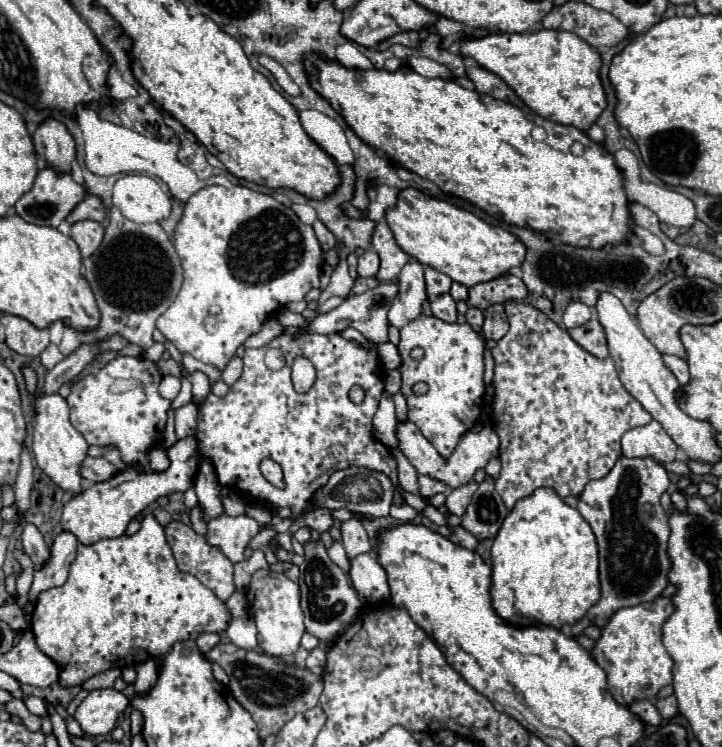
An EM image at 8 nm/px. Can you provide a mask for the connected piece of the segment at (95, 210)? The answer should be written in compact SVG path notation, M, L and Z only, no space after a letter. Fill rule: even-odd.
M92 195L84 197L74 207L74 211L66 217L66 221L70 225L74 225L78 221L84 221L84 219L92 219L92 221L102 221L104 219L104 205L102 205L102 201L98 197L92 197Z

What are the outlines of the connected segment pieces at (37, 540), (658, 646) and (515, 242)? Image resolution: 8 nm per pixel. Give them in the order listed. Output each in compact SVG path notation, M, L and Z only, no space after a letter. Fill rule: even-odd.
M24 525L22 543L24 543L24 553L34 563L34 571L42 569L48 563L48 559L50 559L50 545L44 543L42 533L34 525Z
M658 597L656 601L620 609L602 629L592 657L608 675L608 687L620 705L630 705L634 699L654 699L664 685L672 683L674 661L662 645L662 625L674 613L672 597Z
M412 187L398 193L398 203L386 213L386 221L400 249L422 265L434 267L466 287L498 279L510 273L512 267L520 267L526 259L526 245L510 231L494 227L470 211L458 209Z

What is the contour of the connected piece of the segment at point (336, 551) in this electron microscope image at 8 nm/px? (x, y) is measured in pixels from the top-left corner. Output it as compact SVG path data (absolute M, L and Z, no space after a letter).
M334 541L334 543L332 543L332 547L328 549L328 555L330 555L330 559L350 577L350 561L348 561L348 557L346 557L344 547L342 547L340 541Z

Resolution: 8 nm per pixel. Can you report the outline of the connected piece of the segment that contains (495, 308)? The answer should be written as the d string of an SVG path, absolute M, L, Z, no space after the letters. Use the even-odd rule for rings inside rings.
M490 305L484 311L484 327L482 327L482 337L484 339L502 339L508 333L508 319L504 313L502 305Z

